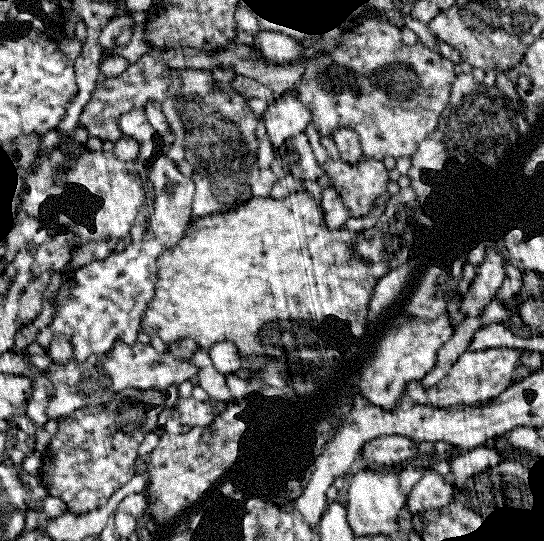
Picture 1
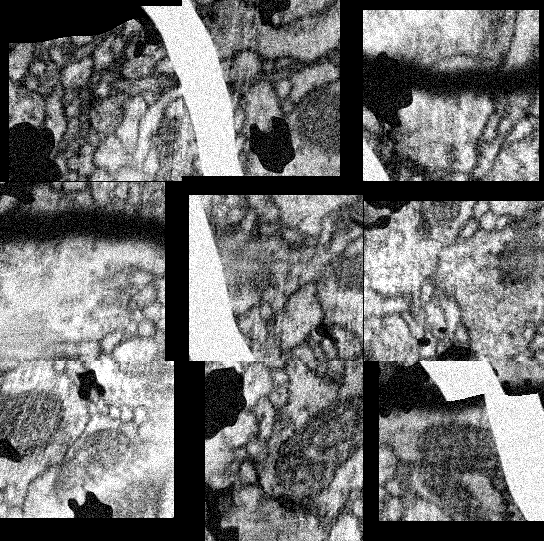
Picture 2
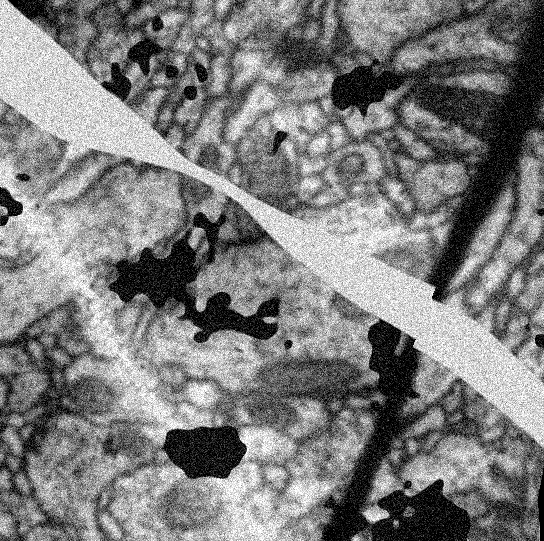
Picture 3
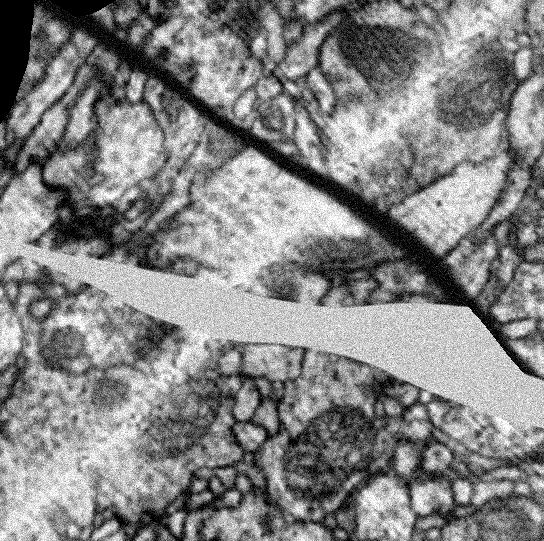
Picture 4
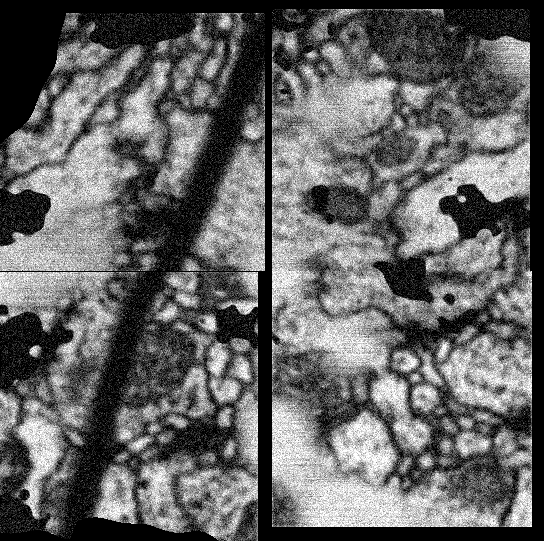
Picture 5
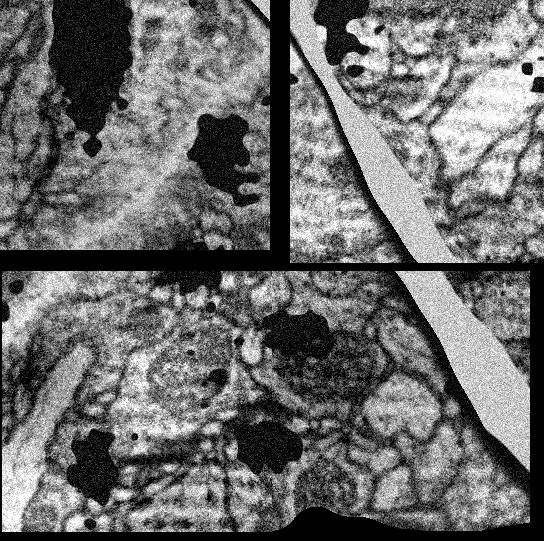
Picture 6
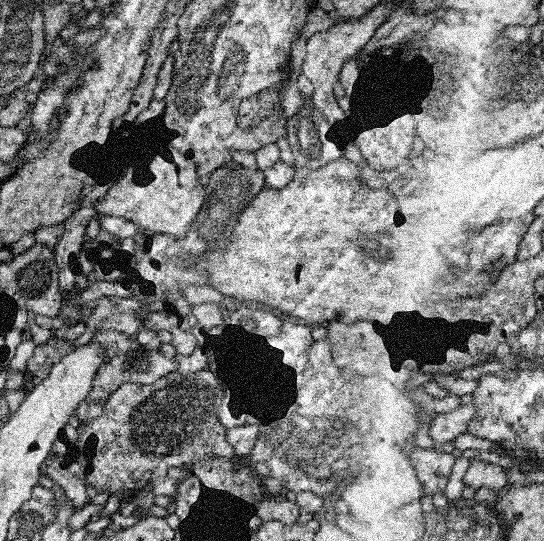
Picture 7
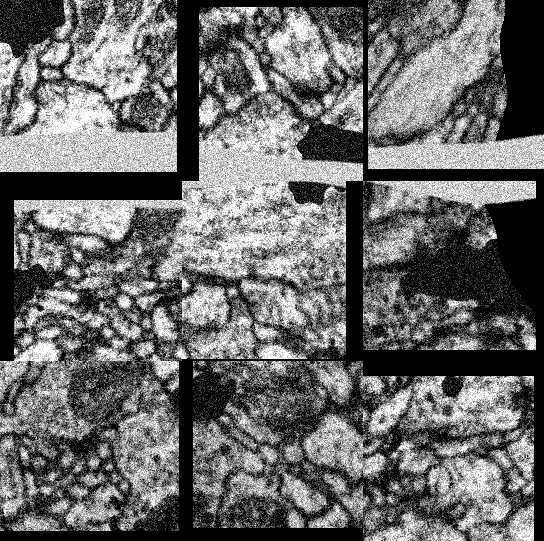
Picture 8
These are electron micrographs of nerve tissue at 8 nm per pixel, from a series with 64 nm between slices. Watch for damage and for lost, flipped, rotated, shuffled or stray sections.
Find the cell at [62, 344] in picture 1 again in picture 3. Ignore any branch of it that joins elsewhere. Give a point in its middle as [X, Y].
[70, 342]

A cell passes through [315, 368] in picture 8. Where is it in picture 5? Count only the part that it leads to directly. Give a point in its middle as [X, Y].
[389, 390]

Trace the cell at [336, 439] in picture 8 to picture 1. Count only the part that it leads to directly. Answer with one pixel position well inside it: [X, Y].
[374, 496]

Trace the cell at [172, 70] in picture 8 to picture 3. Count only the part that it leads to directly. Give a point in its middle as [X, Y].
[309, 186]

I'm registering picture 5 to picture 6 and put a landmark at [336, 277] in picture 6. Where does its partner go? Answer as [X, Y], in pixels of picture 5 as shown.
[341, 295]

